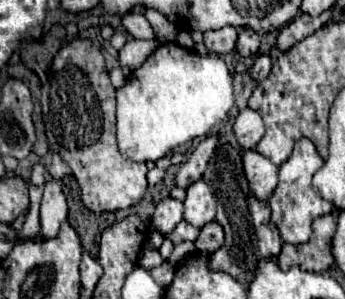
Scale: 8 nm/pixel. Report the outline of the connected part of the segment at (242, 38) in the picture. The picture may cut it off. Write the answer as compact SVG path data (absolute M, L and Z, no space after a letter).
M240 28L236 42L236 50L240 52L240 56L254 56L258 48L260 48L260 34L256 34L250 28Z

